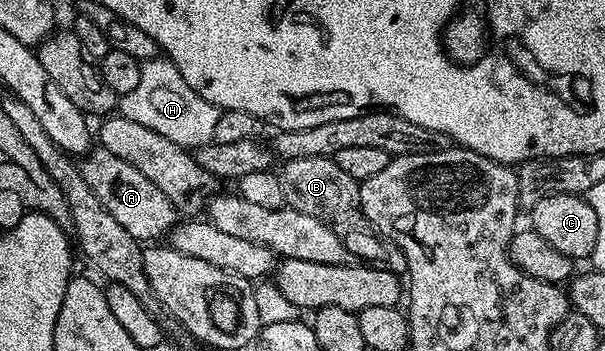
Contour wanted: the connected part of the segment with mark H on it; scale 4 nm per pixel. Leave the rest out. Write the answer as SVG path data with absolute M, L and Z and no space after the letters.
M166 58L142 61L137 87L121 97L117 108L125 118L141 122L141 126L149 126L149 130L157 130L161 138L169 138L169 142L188 150L214 141L213 130L220 114L220 109L205 102L205 98L201 98L185 78L181 78L181 70L177 70L175 63Z

